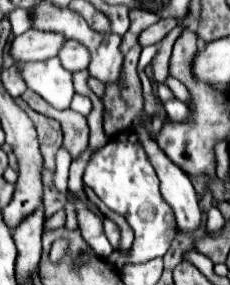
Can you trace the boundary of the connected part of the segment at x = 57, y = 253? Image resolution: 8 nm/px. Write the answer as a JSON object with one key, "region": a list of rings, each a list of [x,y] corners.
{"region":[[[55,240],[53,242],[53,246],[51,246],[51,262],[53,264],[57,264],[57,262],[61,262],[61,258],[67,254],[67,248],[69,248],[69,244],[65,242],[65,240]]]}

